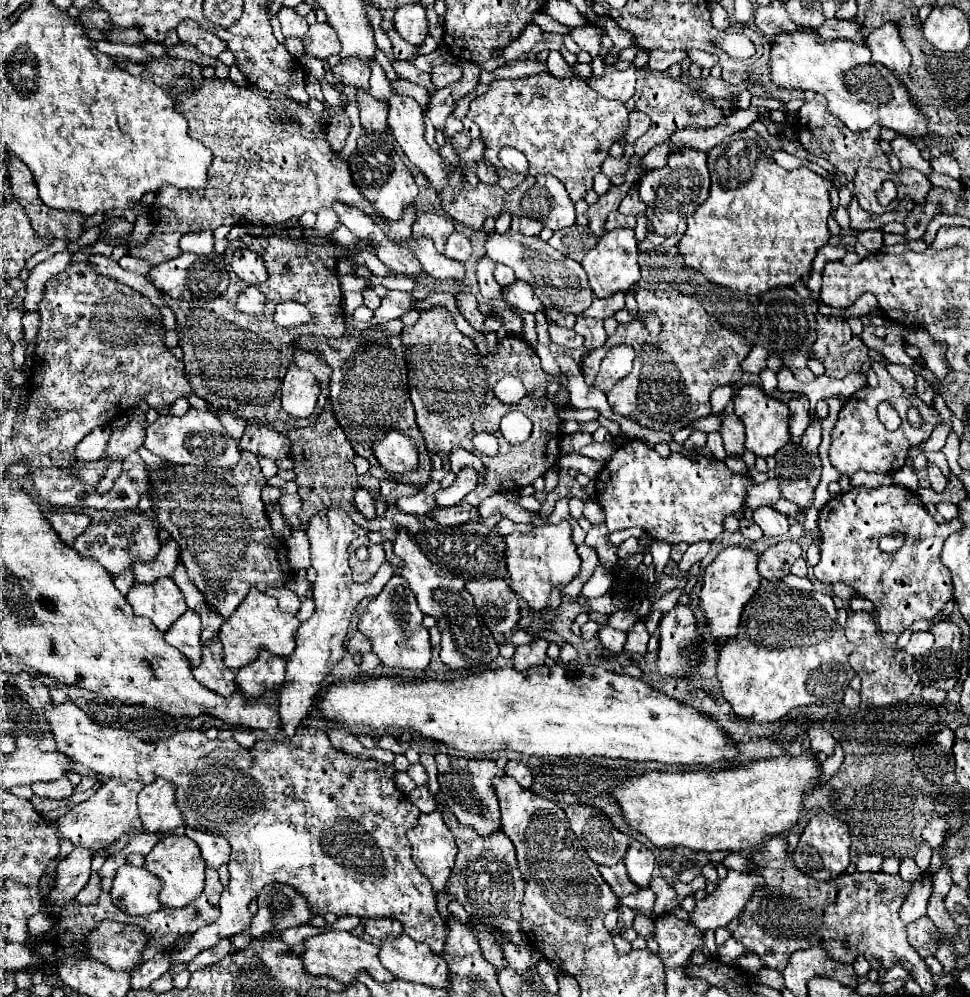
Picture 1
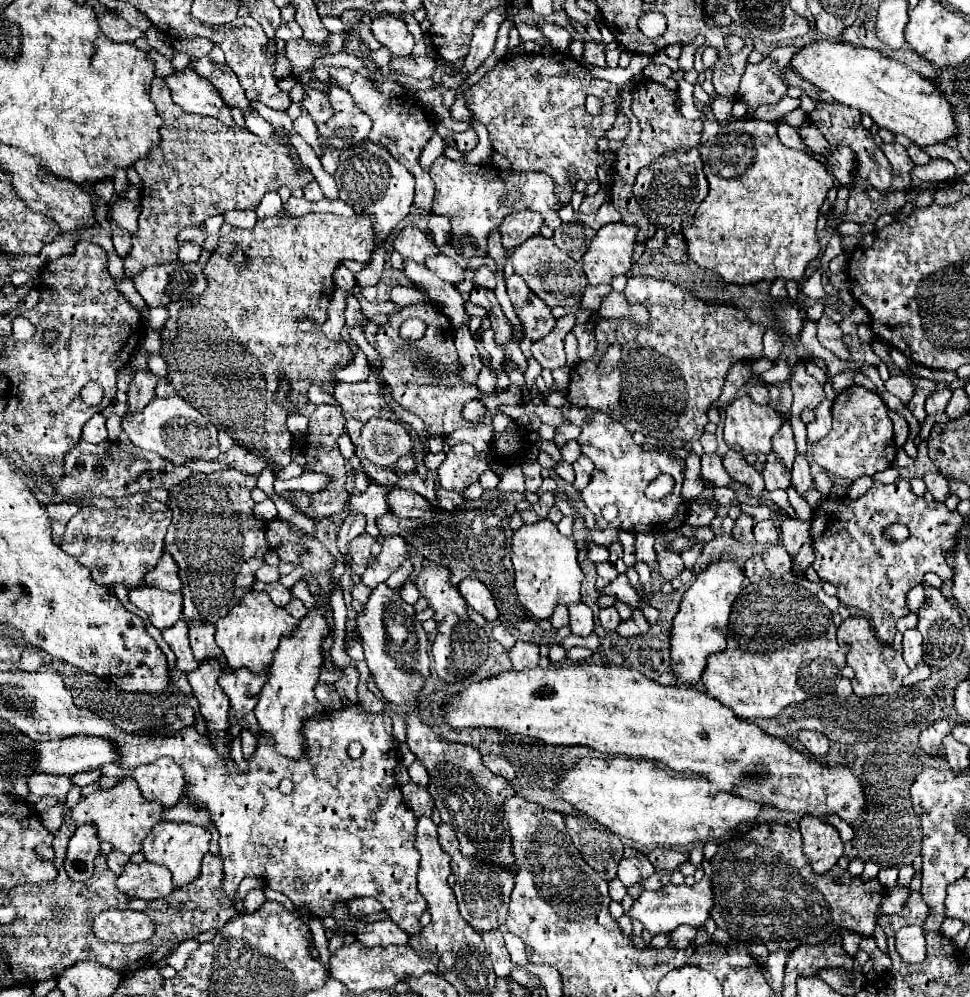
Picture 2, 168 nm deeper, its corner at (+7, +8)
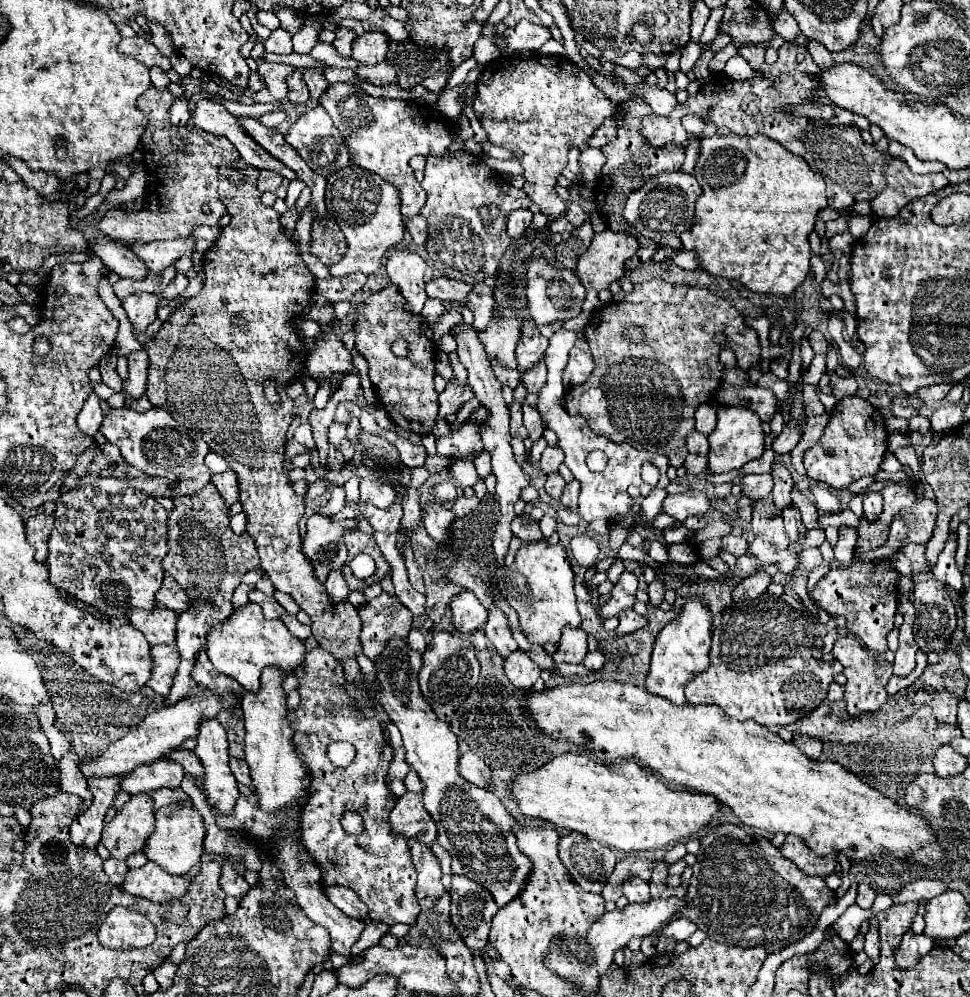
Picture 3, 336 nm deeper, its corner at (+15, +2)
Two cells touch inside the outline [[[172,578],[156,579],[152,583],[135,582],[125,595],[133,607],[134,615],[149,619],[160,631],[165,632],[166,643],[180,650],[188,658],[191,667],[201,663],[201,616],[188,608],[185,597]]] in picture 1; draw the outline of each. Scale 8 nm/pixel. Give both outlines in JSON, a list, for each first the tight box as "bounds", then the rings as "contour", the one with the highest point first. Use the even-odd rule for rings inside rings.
[{"bounds":[125,577,189,632],"contour":[[[162,577],[148,584],[135,582],[125,595],[134,615],[149,619],[163,632],[189,609],[182,591],[173,580]]]},{"bounds":[165,608,201,667],"contour":[[[189,608],[165,632],[166,643],[180,650],[188,658],[191,667],[201,663],[201,630],[201,616]]]}]

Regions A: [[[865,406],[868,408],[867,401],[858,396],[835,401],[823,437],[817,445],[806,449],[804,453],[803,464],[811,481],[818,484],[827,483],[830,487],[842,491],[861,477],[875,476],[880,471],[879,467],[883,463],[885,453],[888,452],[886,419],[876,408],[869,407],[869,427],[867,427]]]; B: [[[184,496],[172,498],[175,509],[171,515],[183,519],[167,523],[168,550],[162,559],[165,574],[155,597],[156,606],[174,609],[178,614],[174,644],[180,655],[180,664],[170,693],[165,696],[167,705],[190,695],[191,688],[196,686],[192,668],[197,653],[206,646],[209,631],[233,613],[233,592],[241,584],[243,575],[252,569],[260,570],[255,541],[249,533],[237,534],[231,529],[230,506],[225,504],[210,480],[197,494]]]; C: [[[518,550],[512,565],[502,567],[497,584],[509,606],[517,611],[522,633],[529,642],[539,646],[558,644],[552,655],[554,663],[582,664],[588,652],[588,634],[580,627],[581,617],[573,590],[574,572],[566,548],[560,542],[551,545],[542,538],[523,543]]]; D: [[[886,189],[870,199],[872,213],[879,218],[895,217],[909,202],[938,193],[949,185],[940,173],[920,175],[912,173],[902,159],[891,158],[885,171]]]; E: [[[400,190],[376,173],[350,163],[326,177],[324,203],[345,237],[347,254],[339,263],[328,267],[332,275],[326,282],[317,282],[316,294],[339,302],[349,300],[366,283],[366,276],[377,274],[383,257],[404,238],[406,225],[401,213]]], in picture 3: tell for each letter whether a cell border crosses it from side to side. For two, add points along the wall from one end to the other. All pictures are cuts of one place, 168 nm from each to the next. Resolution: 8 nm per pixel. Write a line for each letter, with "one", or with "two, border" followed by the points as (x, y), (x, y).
A: one
B: two, border (165, 574), (170, 574), (178, 582), (189, 600), (188, 606), (177, 613)
C: two, border (579, 626), (572, 626), (567, 623), (561, 630), (558, 644)
D: one
E: two, border (366, 275), (357, 271), (342, 277), (332, 277)

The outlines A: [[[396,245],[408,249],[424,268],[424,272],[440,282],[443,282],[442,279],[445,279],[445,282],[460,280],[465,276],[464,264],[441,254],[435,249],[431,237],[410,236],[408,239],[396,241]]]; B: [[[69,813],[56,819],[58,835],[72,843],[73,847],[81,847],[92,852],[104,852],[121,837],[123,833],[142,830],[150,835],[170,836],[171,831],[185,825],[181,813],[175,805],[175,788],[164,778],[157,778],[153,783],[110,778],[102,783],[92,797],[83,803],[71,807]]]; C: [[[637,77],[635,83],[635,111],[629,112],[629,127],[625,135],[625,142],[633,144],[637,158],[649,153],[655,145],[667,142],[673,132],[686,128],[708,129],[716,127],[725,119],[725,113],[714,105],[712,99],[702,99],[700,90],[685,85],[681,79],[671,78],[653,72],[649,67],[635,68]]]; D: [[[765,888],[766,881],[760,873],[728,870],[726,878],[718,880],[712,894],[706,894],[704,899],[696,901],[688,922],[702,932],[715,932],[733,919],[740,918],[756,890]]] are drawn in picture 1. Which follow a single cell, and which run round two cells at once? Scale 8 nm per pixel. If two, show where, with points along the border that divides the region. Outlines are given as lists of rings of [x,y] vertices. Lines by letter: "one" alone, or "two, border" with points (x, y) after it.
A: one
B: two, border (145, 784), (137, 794), (136, 799), (136, 808), (141, 828)
C: two, border (636, 110), (641, 110), (649, 118), (650, 124), (632, 143)
D: one

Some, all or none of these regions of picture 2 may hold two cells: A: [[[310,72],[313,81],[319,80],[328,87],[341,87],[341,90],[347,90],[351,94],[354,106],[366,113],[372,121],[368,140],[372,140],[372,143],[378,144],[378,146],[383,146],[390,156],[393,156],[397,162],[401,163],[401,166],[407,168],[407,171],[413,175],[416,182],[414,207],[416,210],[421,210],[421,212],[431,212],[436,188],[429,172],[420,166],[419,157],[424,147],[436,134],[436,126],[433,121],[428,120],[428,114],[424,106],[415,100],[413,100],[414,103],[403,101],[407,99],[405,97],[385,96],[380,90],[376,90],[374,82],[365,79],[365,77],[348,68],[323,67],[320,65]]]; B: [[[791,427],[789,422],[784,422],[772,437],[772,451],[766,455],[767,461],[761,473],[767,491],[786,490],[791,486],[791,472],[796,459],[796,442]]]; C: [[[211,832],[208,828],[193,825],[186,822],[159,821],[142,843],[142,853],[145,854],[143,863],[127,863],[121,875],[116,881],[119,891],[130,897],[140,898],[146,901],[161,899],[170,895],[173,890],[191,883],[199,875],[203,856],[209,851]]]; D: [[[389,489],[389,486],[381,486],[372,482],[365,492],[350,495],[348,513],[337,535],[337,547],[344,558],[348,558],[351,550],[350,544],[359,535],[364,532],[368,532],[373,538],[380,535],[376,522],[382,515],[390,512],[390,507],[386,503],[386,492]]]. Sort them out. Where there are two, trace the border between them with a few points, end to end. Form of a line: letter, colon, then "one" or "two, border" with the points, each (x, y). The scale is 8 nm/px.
A: one
B: two, border (772, 449), (781, 461), (790, 472)
C: two, border (146, 860), (163, 864), (171, 873), (172, 883), (176, 887)
D: two, border (348, 513), (358, 514), (365, 522), (366, 531)

